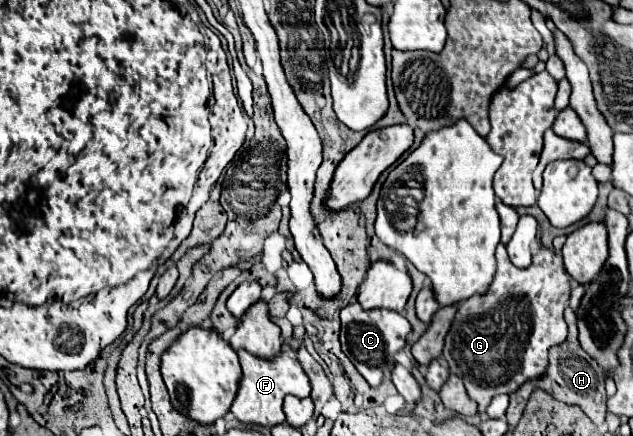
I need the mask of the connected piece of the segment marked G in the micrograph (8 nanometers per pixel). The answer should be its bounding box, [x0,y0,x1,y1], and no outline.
[444,243,572,413]

